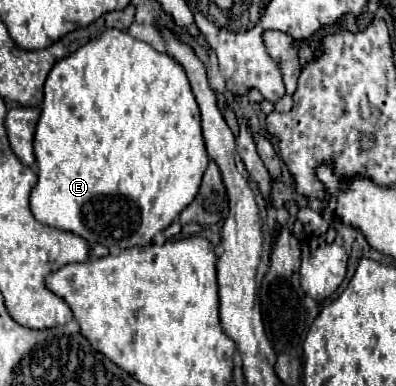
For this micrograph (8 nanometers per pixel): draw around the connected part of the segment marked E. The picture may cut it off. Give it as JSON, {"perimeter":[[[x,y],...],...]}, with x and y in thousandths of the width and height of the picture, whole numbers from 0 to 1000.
{"perimeter":[[[265,78],[255,93],[225,104],[194,135],[164,145],[159,155],[149,155],[134,171],[134,181],[124,187],[119,212],[114,212],[109,285],[104,285],[104,306],[98,306],[98,321],[88,337],[88,409],[98,425],[98,446],[93,446],[98,466],[93,466],[88,487],[78,492],[78,513],[73,513],[83,560],[119,585],[184,601],[184,606],[215,617],[225,632],[260,632],[275,648],[376,637],[386,611],[396,601],[412,601],[457,554],[457,544],[472,539],[472,528],[482,528],[482,518],[492,513],[492,503],[503,492],[513,446],[528,425],[513,347],[508,347],[503,280],[497,280],[492,249],[482,238],[482,223],[477,223],[477,207],[472,207],[462,176],[432,145],[396,135],[371,109],[356,109],[306,78]]]}

